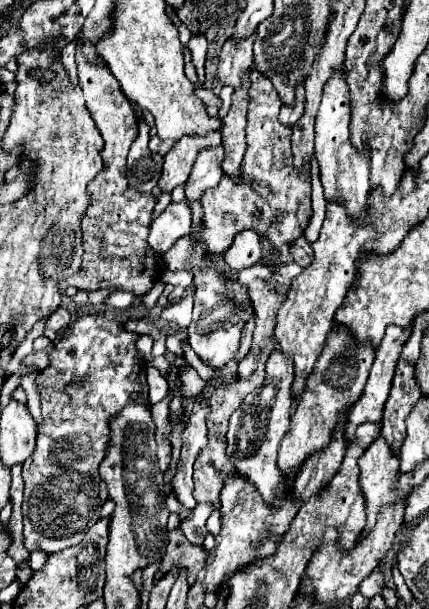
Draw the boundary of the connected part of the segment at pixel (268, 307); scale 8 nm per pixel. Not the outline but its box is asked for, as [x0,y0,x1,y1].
[238,263,300,353]

